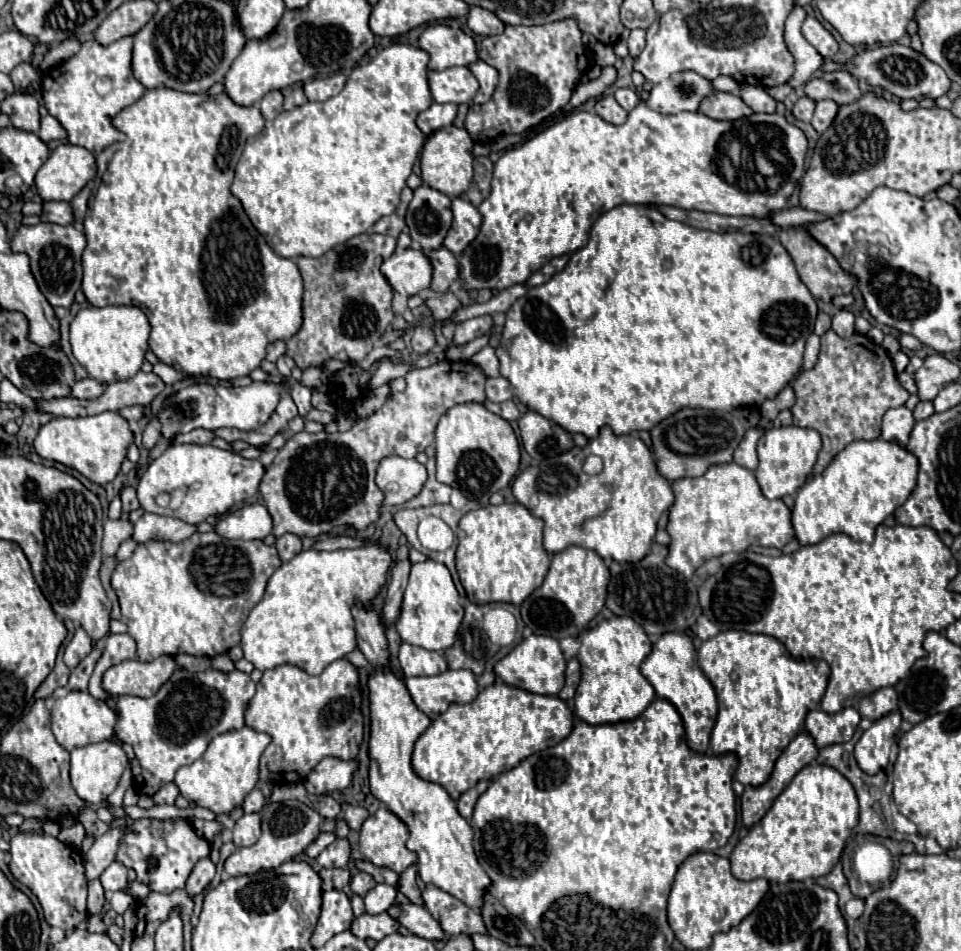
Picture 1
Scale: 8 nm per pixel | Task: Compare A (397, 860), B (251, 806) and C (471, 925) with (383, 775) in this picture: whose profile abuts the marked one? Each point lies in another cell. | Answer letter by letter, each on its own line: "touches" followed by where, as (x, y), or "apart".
A: touches (407, 831)
B: apart
C: touches (453, 896)

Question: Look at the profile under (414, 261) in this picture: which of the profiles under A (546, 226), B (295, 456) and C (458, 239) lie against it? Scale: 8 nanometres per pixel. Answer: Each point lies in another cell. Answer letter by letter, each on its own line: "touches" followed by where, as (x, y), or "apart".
A: apart
B: apart
C: apart

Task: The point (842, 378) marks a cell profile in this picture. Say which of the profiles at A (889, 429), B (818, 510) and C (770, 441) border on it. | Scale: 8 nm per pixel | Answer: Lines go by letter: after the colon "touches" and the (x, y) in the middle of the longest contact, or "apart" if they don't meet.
A: touches (883, 415)
B: touches (841, 450)
C: touches (820, 441)

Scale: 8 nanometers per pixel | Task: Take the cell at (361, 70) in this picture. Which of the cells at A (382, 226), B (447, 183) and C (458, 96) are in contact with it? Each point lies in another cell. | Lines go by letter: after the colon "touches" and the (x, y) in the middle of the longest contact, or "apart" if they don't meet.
A: touches (392, 212)
B: touches (422, 147)
C: touches (429, 87)

